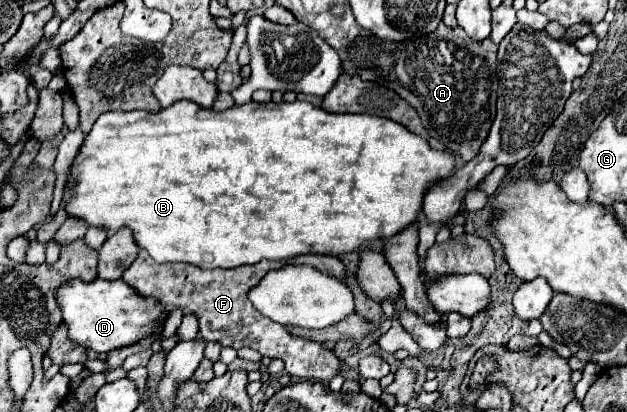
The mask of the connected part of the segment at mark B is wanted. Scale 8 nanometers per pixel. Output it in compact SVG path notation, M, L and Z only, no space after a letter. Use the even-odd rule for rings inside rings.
M178 101L178 103L174 103L174 105L170 105L170 107L166 107L166 109L162 109L160 113L146 113L146 111L110 111L110 113L102 113L100 117L98 117L98 121L94 123L94 127L92 127L92 131L86 135L86 139L84 139L84 143L82 143L82 147L80 147L80 153L78 153L78 157L74 159L74 165L72 165L72 173L70 173L70 183L74 183L74 197L70 199L70 203L66 205L66 211L68 211L68 215L72 215L72 217L78 217L78 219L84 219L88 225L92 225L92 227L104 227L104 229L108 229L108 231L118 231L120 227L130 227L132 231L134 231L134 239L136 239L136 243L140 245L140 247L144 247L148 253L150 253L150 257L154 259L154 261L158 261L158 263L172 263L172 261L182 261L182 263L192 263L192 265L196 265L196 267L200 267L200 269L216 269L216 267L222 267L222 269L230 269L230 267L238 267L238 265L252 265L252 263L260 263L262 259L268 259L268 261L288 261L288 259L294 259L294 257L298 257L298 255L332 255L332 257L340 257L340 255L346 255L346 253L354 253L354 251L360 251L366 243L370 243L370 241L382 241L382 239L390 239L390 237L394 237L396 233L400 233L402 229L406 229L406 227L410 227L412 223L420 223L420 219L422 219L422 199L424 199L424 195L426 195L426 191L432 187L432 185L436 185L436 183L440 183L440 181L444 181L444 179L448 179L450 175L454 173L454 155L452 153L448 153L448 151L436 151L436 149L432 149L430 145L428 145L428 141L426 139L422 139L420 135L414 135L414 133L410 133L404 125L400 125L400 123L396 123L396 121L390 121L390 119L384 119L384 117L376 117L376 115L334 115L334 113L328 113L328 111L324 111L322 107L314 107L312 103L306 103L306 101L294 101L294 103L286 103L286 101L282 101L282 103L274 103L274 101L270 101L270 103L256 103L256 101L250 101L250 103L246 103L246 105L234 105L234 107L230 107L228 111L222 111L222 113L216 113L216 111L212 111L212 109L204 109L204 107L200 107L200 105L196 105L196 103L190 103L190 101Z

